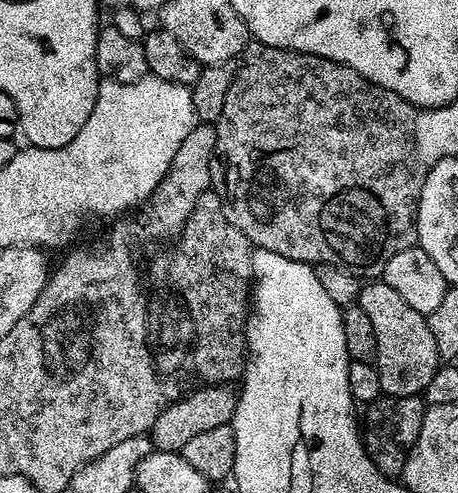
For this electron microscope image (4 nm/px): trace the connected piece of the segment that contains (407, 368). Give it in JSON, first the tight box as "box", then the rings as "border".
{"box":[356,280,439,398],"border":[[[384,280],[366,281],[361,287],[356,305],[367,312],[375,328],[375,365],[382,395],[390,398],[424,395],[439,367],[435,336],[431,336],[428,317],[415,312],[415,308],[411,308],[411,304],[407,304],[407,300],[403,300],[403,296],[399,296],[399,292],[395,292],[395,288],[388,286]]]}

